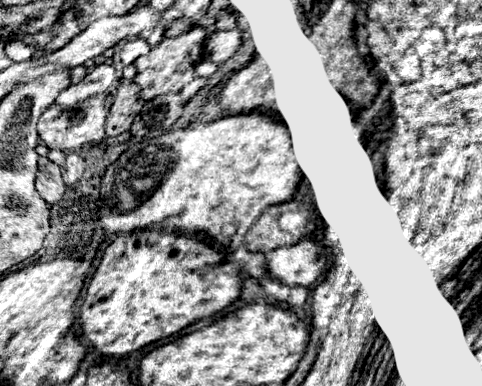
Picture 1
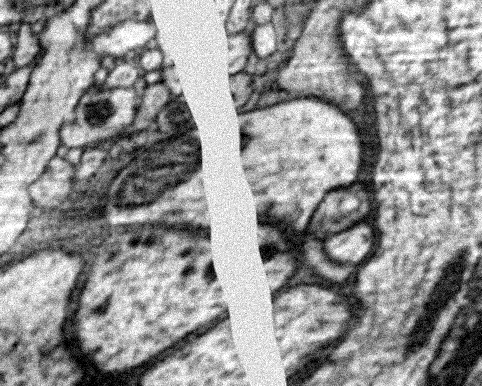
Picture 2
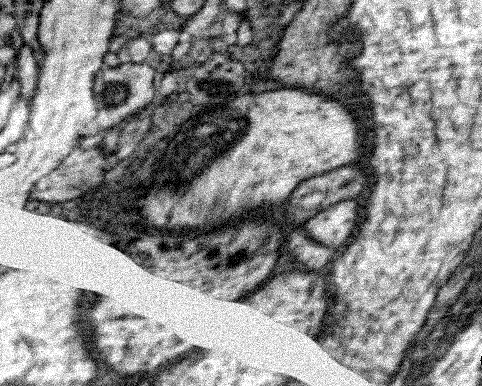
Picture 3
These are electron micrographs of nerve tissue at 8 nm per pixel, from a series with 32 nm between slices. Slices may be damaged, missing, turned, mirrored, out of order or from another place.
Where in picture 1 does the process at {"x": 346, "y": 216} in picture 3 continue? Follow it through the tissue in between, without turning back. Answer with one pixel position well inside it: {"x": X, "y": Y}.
{"x": 300, "y": 266}

